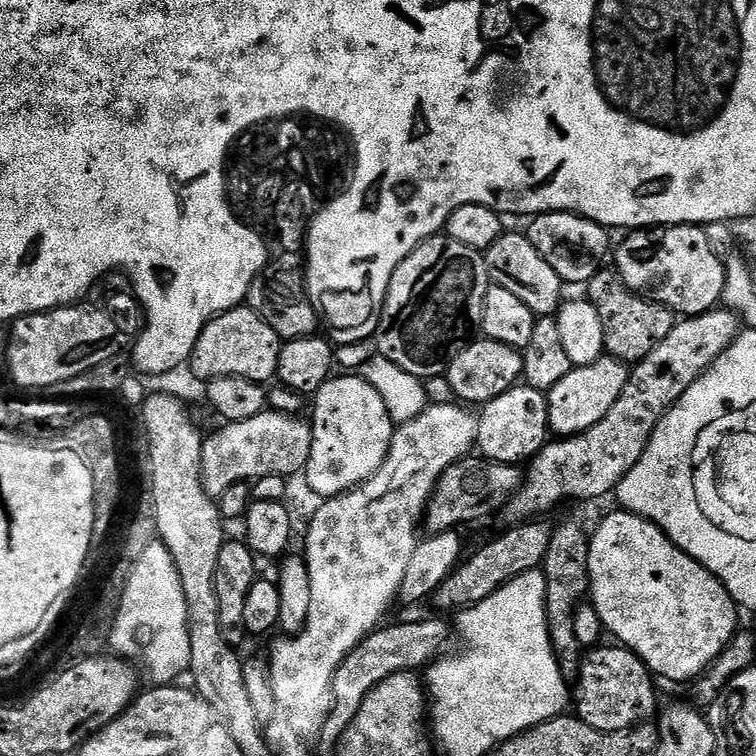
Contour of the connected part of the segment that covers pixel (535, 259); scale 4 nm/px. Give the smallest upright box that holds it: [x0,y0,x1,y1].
[483,231,566,318]

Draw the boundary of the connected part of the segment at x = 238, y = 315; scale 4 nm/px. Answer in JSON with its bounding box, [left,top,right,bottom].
[190,306,281,382]

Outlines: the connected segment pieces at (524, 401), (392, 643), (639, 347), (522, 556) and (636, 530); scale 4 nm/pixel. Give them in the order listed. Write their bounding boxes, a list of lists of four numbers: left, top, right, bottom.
[[475,388,549,466],[318,620,450,749],[586,270,678,366],[434,522,552,614],[588,510,738,681]]

